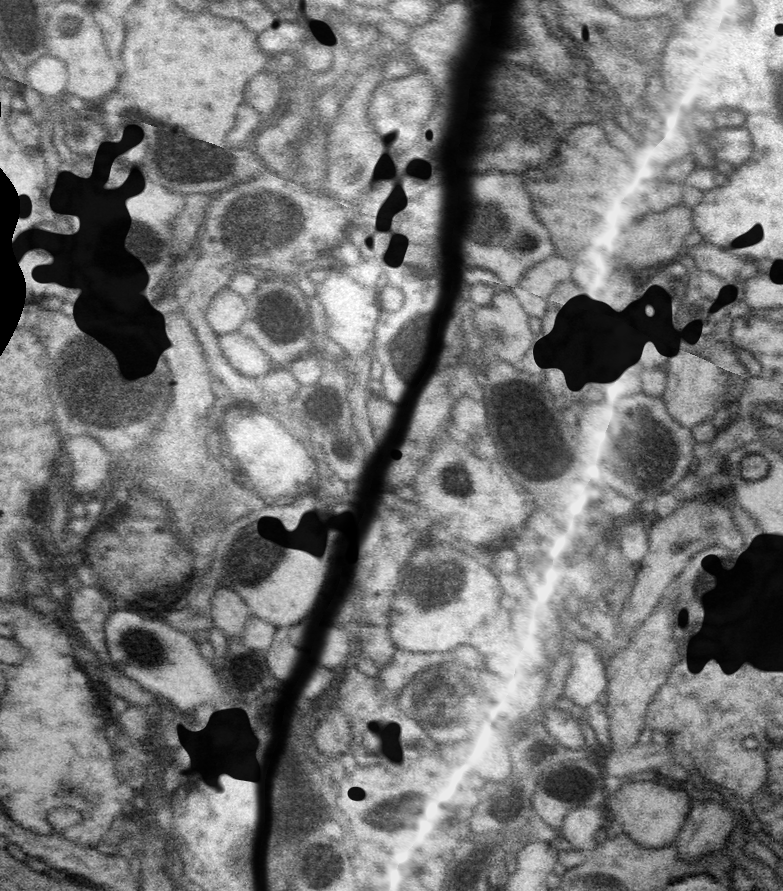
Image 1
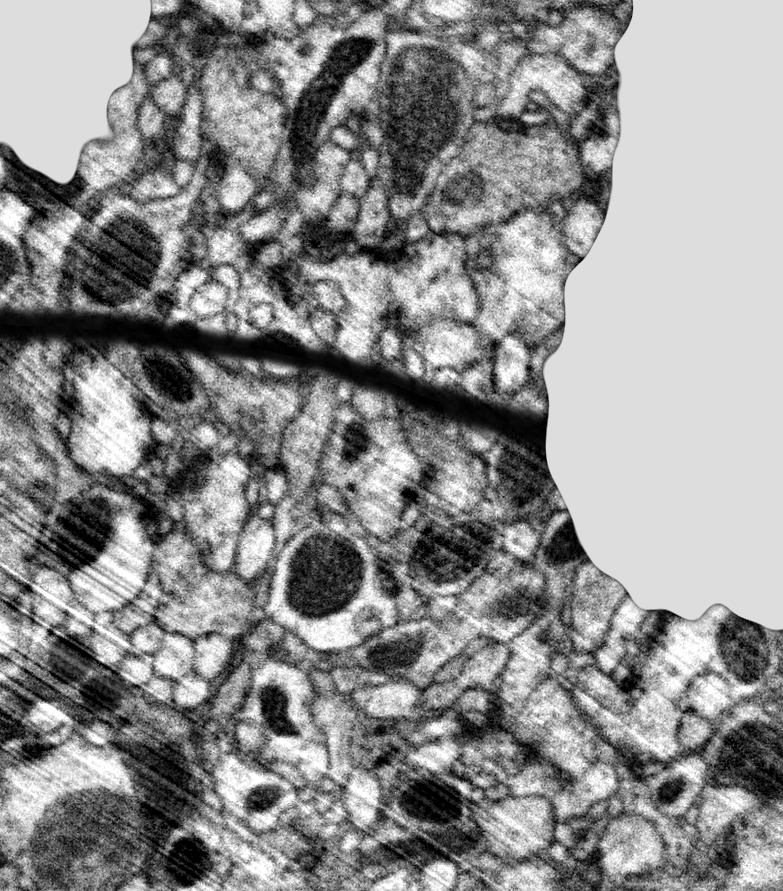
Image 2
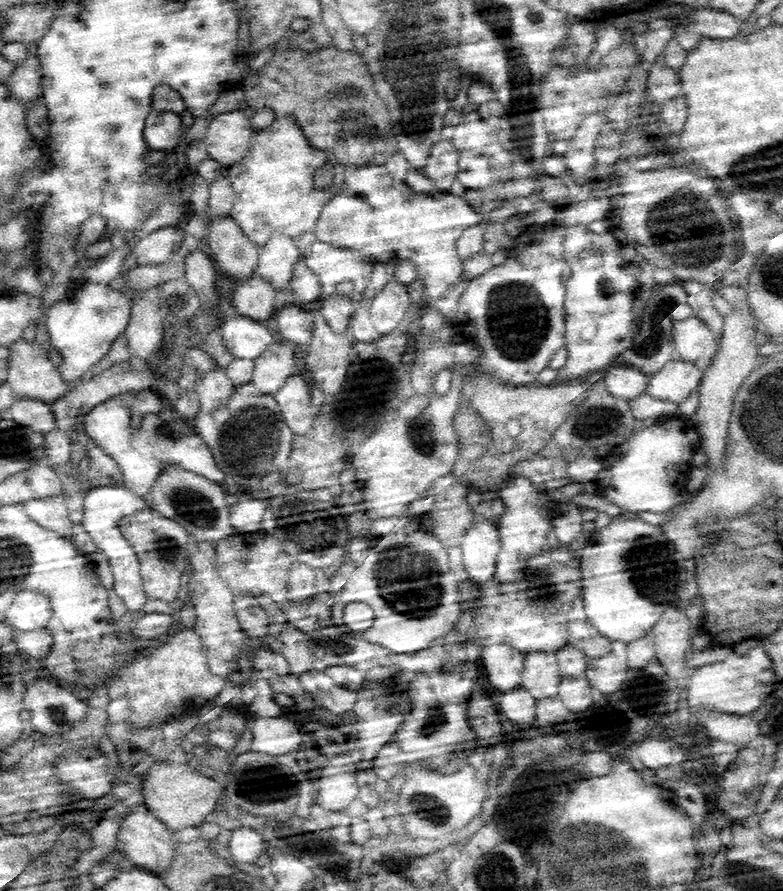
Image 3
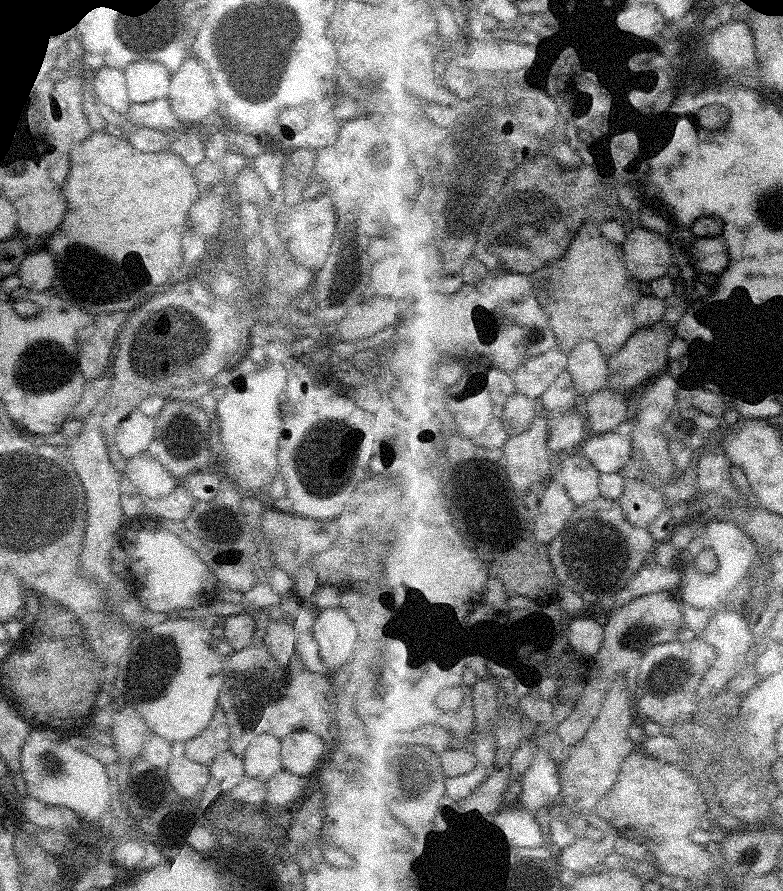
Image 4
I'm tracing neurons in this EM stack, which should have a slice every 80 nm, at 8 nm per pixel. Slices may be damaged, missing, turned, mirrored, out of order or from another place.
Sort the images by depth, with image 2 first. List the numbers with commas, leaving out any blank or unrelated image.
2, 3, 4, 1

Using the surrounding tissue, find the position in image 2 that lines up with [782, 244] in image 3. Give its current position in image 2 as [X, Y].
[1, 234]

